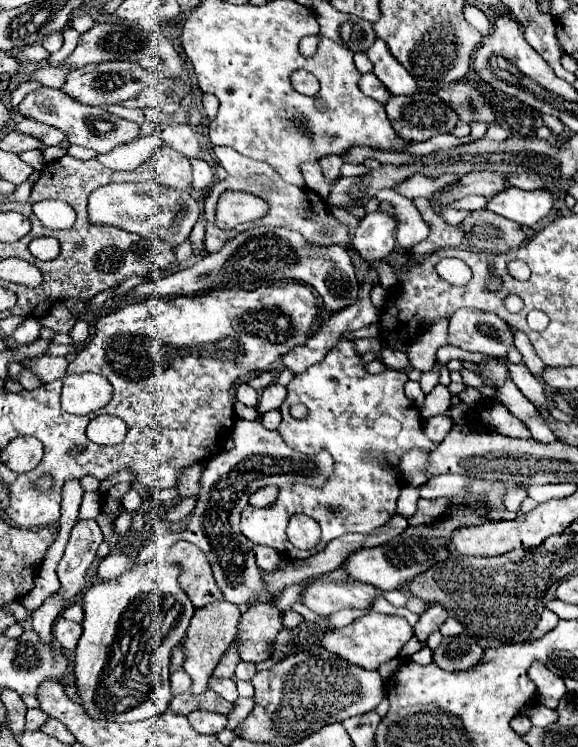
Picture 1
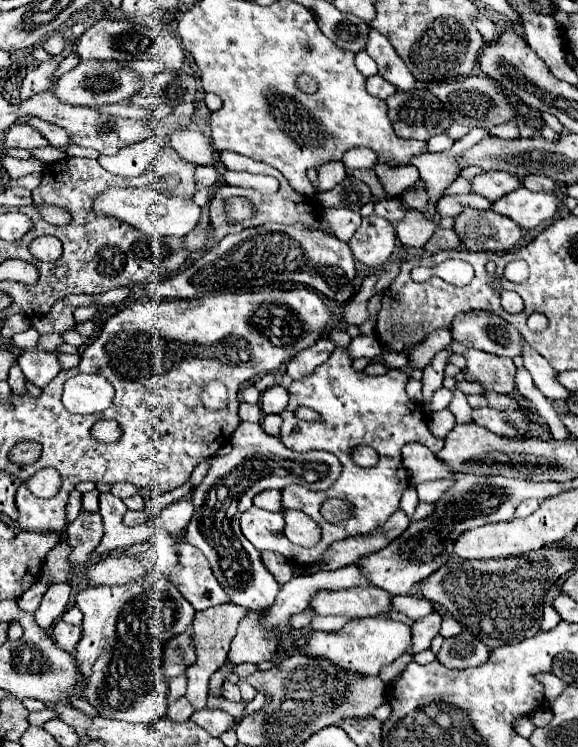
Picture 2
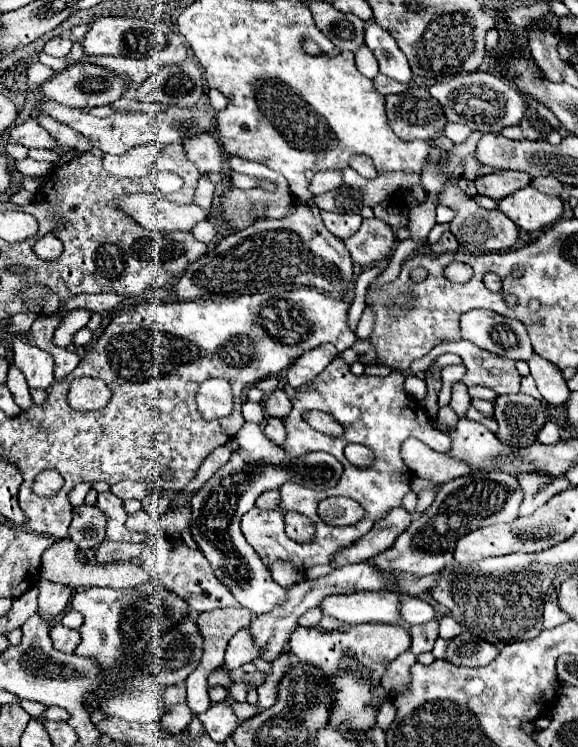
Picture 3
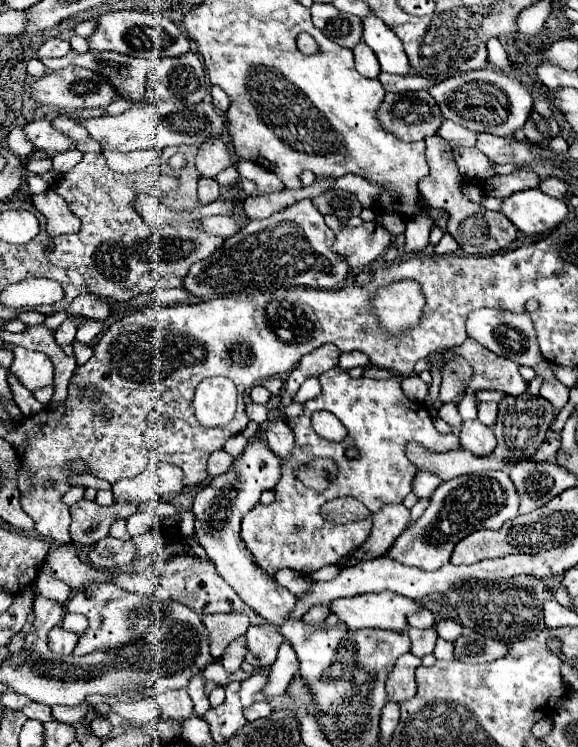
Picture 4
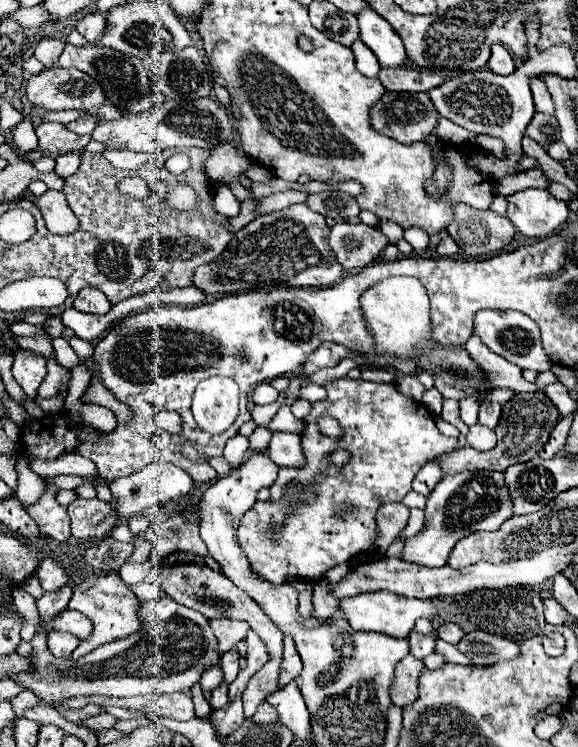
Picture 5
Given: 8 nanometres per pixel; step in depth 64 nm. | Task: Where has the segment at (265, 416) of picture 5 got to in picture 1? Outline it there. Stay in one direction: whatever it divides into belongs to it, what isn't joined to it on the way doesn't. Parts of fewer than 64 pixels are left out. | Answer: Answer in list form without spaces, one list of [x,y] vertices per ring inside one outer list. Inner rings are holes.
[[[234,402],[234,412],[236,412],[236,416],[238,418],[242,418],[242,420],[256,420],[258,418],[258,414],[256,414],[256,408],[248,408],[248,406],[244,406],[242,402]]]

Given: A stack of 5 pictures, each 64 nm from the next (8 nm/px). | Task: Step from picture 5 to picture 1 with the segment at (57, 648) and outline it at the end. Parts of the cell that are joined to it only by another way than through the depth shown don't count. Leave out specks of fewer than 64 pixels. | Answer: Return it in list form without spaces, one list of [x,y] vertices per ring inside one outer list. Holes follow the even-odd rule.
[[[64,618],[56,620],[56,624],[54,624],[54,638],[58,640],[58,644],[62,648],[74,650],[78,640],[80,640],[80,636],[82,636],[82,624],[72,622],[72,620],[64,620]]]

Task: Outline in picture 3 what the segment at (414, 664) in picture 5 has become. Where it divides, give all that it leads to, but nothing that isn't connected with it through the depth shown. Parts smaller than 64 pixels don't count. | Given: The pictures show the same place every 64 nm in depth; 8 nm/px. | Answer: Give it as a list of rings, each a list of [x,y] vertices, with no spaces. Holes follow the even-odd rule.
[[[404,652],[390,662],[390,666],[382,676],[382,684],[384,688],[388,688],[390,696],[394,696],[398,690],[404,690],[408,686],[408,672],[414,662],[416,662],[416,656],[412,652]]]

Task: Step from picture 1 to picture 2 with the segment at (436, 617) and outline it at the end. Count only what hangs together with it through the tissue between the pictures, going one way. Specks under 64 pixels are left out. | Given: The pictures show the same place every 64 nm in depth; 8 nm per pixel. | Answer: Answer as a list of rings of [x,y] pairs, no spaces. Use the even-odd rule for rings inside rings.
[[[432,612],[432,616],[424,616],[424,620],[416,620],[412,626],[412,652],[422,652],[426,648],[430,648],[432,638],[438,634],[440,630],[440,622],[442,622],[442,614],[440,612]]]

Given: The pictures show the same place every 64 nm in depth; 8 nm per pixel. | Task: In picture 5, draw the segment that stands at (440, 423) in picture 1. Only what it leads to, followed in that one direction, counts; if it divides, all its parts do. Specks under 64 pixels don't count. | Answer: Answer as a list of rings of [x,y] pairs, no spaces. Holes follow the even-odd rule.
[[[444,400],[444,404],[442,404],[442,418],[444,418],[446,422],[450,422],[452,426],[456,426],[462,436],[466,436],[468,426],[466,426],[466,424],[462,422],[462,418],[460,418],[458,400]]]

